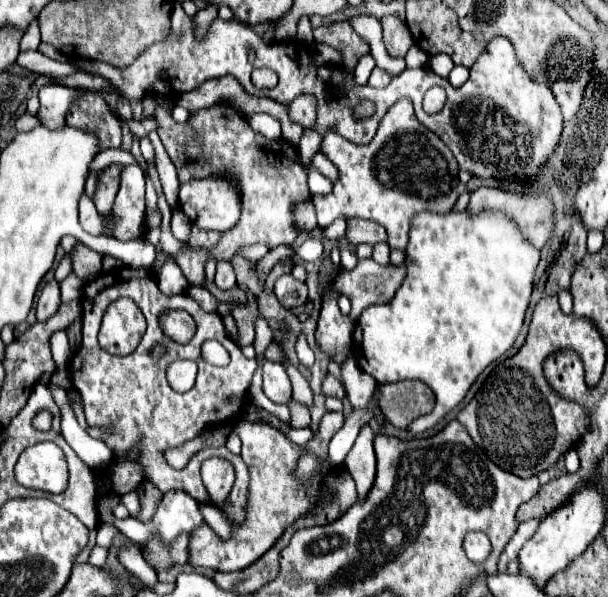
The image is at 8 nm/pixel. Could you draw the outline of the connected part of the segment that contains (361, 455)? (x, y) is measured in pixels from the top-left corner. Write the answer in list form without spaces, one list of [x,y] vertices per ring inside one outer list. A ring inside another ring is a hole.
[[[368,424],[360,428],[360,434],[348,452],[344,466],[354,476],[356,488],[358,488],[358,500],[364,500],[376,480],[376,454],[374,454],[374,432]]]

